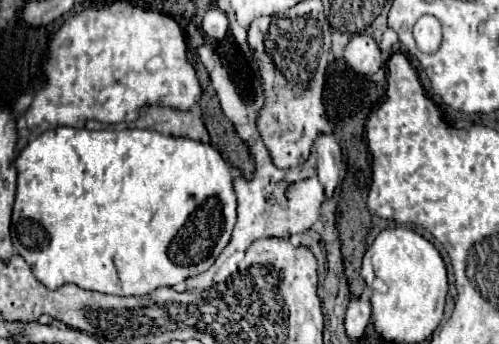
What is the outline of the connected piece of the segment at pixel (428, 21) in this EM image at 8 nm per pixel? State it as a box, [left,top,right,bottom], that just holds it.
[414,16,442,52]

